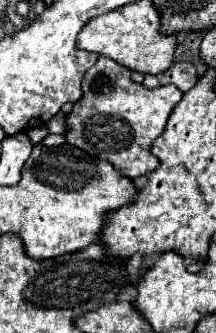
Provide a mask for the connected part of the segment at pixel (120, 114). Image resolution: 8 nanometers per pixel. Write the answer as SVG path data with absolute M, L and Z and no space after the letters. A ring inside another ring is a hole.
M98 57L96 65L88 69L82 81L82 93L82 99L74 103L72 113L66 117L66 143L116 165L126 177L136 179L152 173L160 165L158 157L150 151L152 141L162 135L172 109L184 93L176 85L146 89L142 83L130 79L128 67L110 57Z

